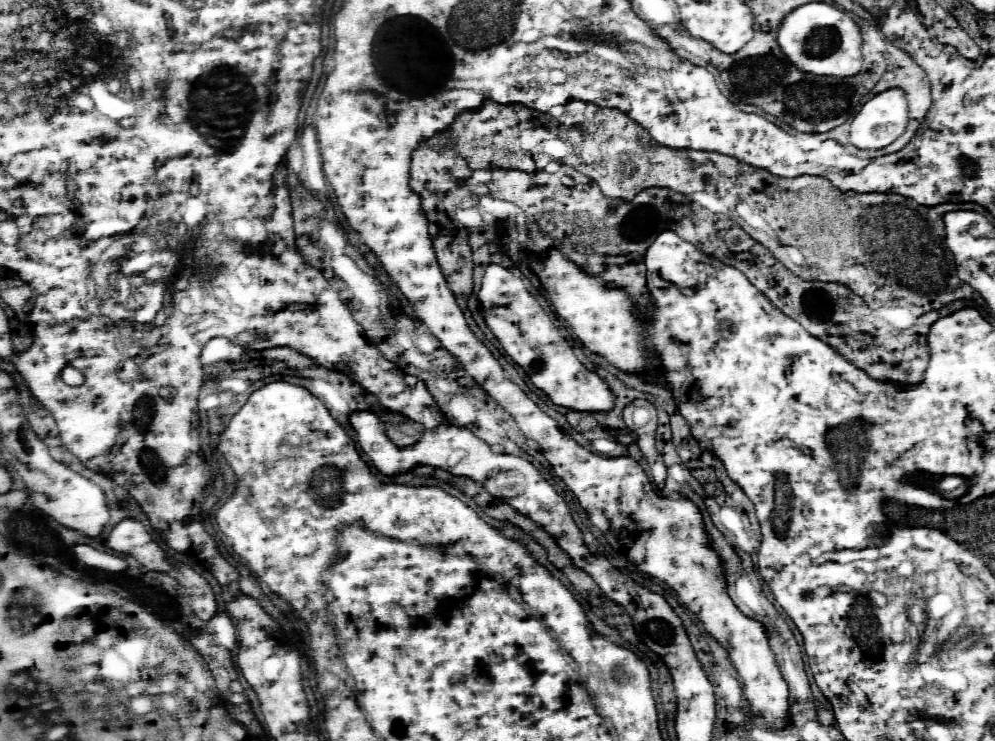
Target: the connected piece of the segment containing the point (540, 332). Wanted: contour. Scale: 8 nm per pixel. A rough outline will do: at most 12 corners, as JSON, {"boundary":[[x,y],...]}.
{"boundary":[[499,264],[479,290],[505,352],[557,406],[609,412],[547,312]]}

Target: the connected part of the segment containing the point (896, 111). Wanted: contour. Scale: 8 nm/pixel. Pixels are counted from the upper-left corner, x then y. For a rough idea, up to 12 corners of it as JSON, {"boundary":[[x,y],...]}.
{"boundary":[[900,88],[867,101],[850,141],[861,150],[895,142],[908,124]]}

